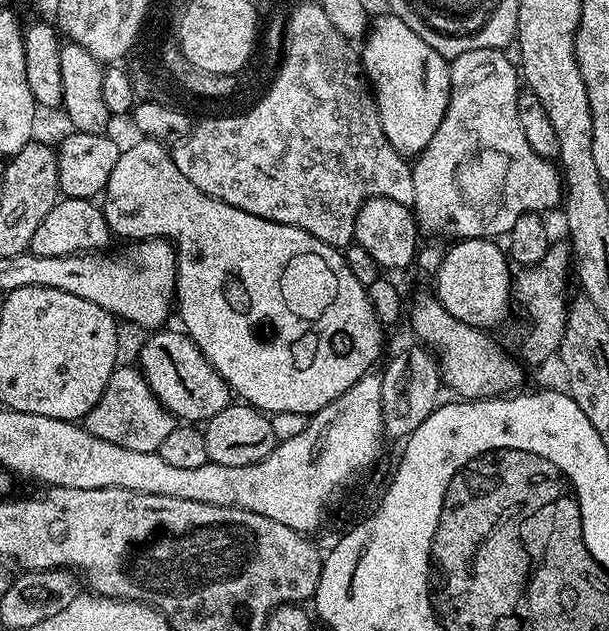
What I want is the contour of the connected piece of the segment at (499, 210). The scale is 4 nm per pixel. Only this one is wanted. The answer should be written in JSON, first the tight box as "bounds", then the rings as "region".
{"bounds":[411,48,563,240],"region":[[[480,48],[479,50],[467,50],[467,54],[459,54],[452,57],[449,66],[449,77],[451,78],[451,90],[449,91],[449,101],[443,122],[439,122],[439,130],[435,130],[435,138],[427,142],[427,146],[422,150],[420,156],[412,161],[413,181],[415,182],[415,202],[411,206],[411,211],[416,219],[417,227],[422,233],[430,232],[433,236],[453,236],[463,240],[476,240],[478,238],[501,238],[519,222],[519,218],[528,212],[545,214],[548,208],[553,208],[562,203],[563,200],[563,176],[558,165],[552,160],[545,160],[535,150],[531,150],[531,145],[527,143],[527,138],[523,135],[523,126],[519,126],[519,110],[517,109],[517,93],[519,91],[519,68],[505,57],[506,53],[499,48]]]}

